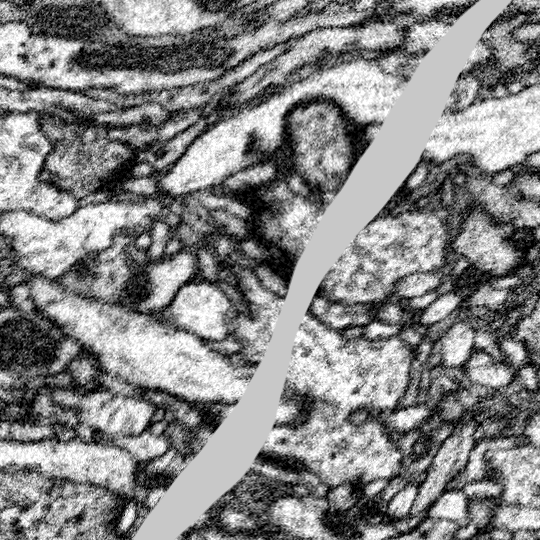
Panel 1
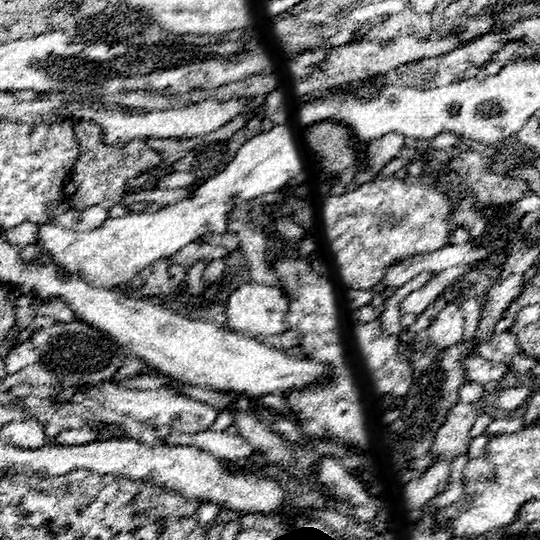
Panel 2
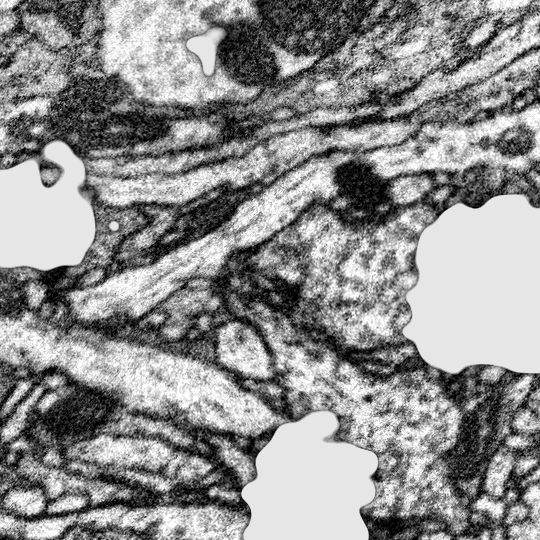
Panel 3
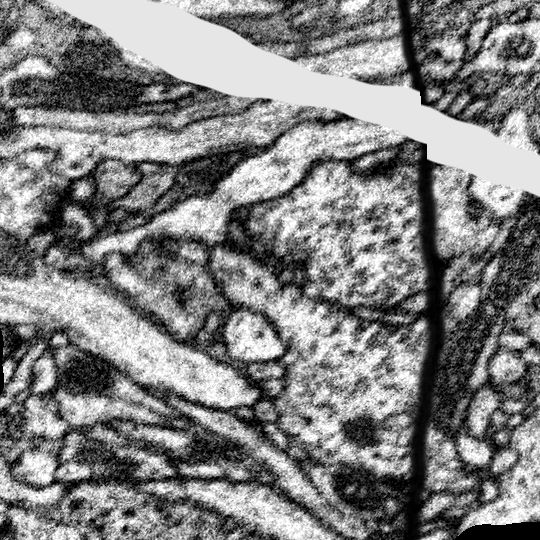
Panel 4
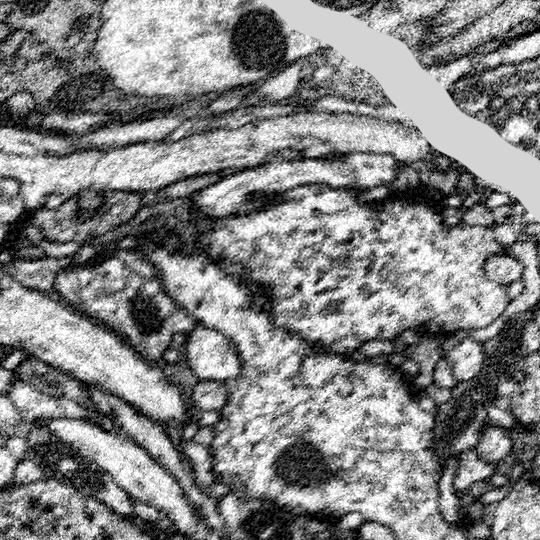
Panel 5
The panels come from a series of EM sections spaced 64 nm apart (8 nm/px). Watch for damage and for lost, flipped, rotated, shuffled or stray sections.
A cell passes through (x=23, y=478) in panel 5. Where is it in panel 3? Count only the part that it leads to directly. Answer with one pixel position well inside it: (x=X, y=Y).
(x=64, y=505)

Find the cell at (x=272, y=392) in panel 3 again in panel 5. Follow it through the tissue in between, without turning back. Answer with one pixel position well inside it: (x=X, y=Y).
(x=208, y=396)

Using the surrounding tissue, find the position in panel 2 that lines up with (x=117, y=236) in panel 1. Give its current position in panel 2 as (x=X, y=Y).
(x=156, y=247)

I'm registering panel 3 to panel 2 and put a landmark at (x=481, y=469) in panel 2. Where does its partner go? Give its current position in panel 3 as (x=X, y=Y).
(x=519, y=518)

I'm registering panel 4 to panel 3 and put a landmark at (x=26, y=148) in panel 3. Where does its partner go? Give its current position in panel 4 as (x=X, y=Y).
(x=30, y=107)

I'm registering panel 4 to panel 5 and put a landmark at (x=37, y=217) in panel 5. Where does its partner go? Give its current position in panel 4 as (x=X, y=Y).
(x=69, y=191)

